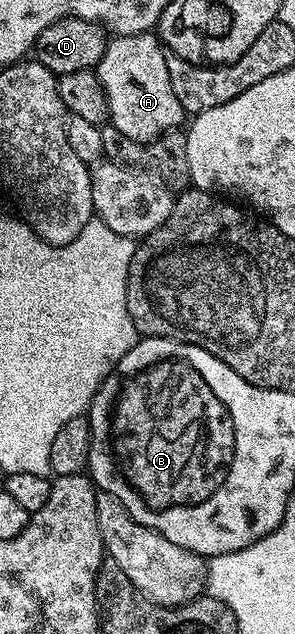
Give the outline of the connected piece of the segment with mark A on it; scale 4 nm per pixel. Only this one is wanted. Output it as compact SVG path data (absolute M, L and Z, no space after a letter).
M153 31L141 32L135 36L114 36L107 43L96 69L100 86L106 91L110 111L109 123L116 130L120 130L120 134L128 134L128 138L141 144L155 140L165 132L173 132L183 127L184 113L180 98L176 98L176 93L172 91L172 78L168 78L166 58L164 45Z

